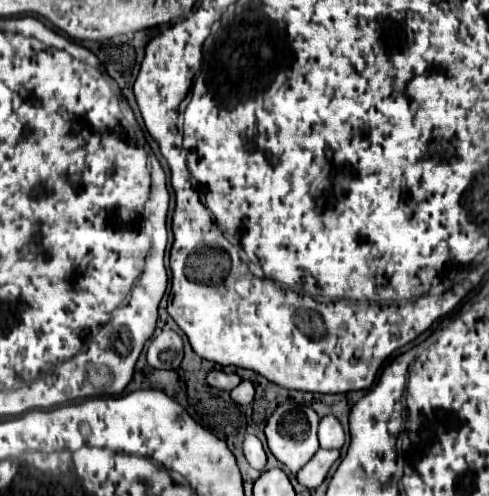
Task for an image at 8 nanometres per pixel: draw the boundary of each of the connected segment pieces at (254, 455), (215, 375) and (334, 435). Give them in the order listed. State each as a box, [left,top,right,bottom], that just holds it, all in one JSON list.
[[244,434,266,472],[206,370,242,392],[318,416,344,448]]

